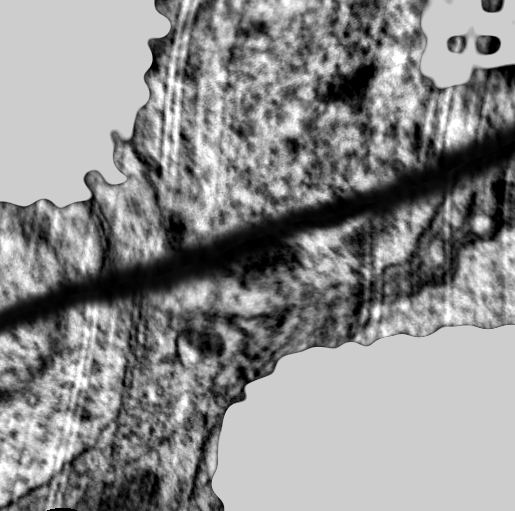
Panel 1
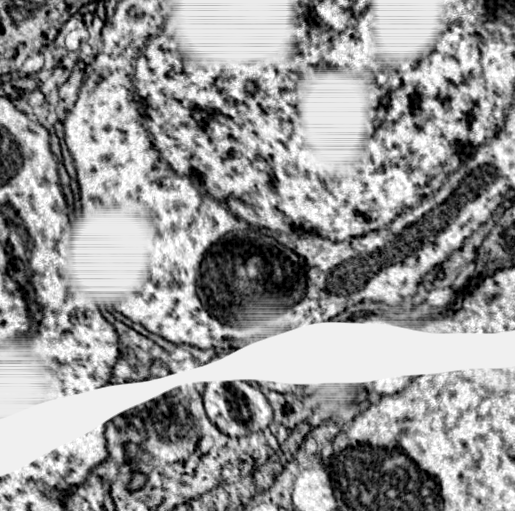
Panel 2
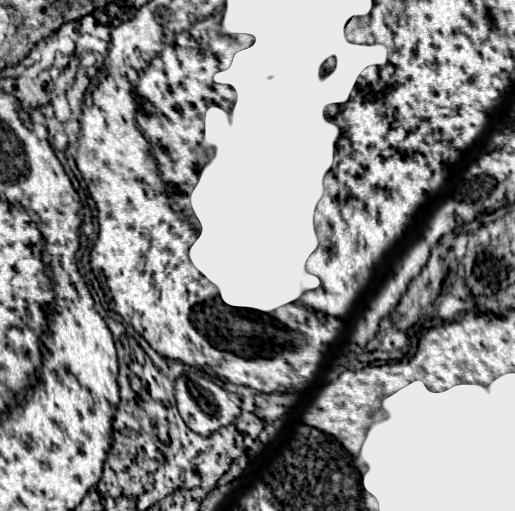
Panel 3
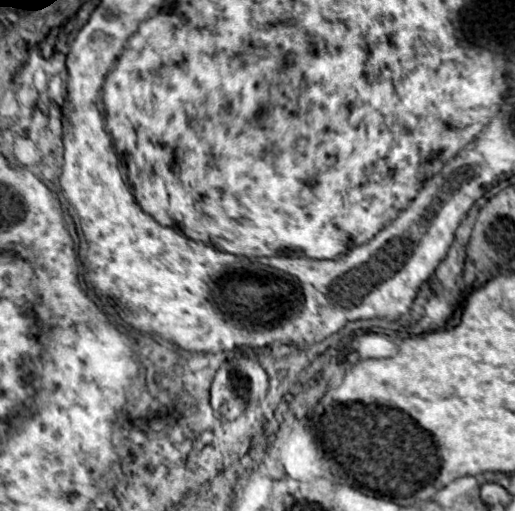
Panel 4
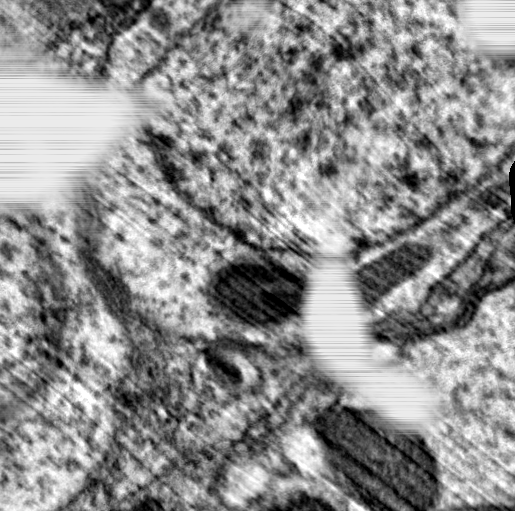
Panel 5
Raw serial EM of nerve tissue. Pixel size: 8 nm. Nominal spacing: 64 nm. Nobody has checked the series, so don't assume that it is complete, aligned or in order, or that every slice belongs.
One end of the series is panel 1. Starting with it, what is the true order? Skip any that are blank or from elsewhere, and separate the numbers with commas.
1, 3, 5, 4, 2

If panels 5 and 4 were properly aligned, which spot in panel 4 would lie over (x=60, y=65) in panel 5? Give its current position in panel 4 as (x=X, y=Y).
(x=28, y=93)

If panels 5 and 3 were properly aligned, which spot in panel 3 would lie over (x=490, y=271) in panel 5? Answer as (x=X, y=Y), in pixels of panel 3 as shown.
(x=437, y=299)

